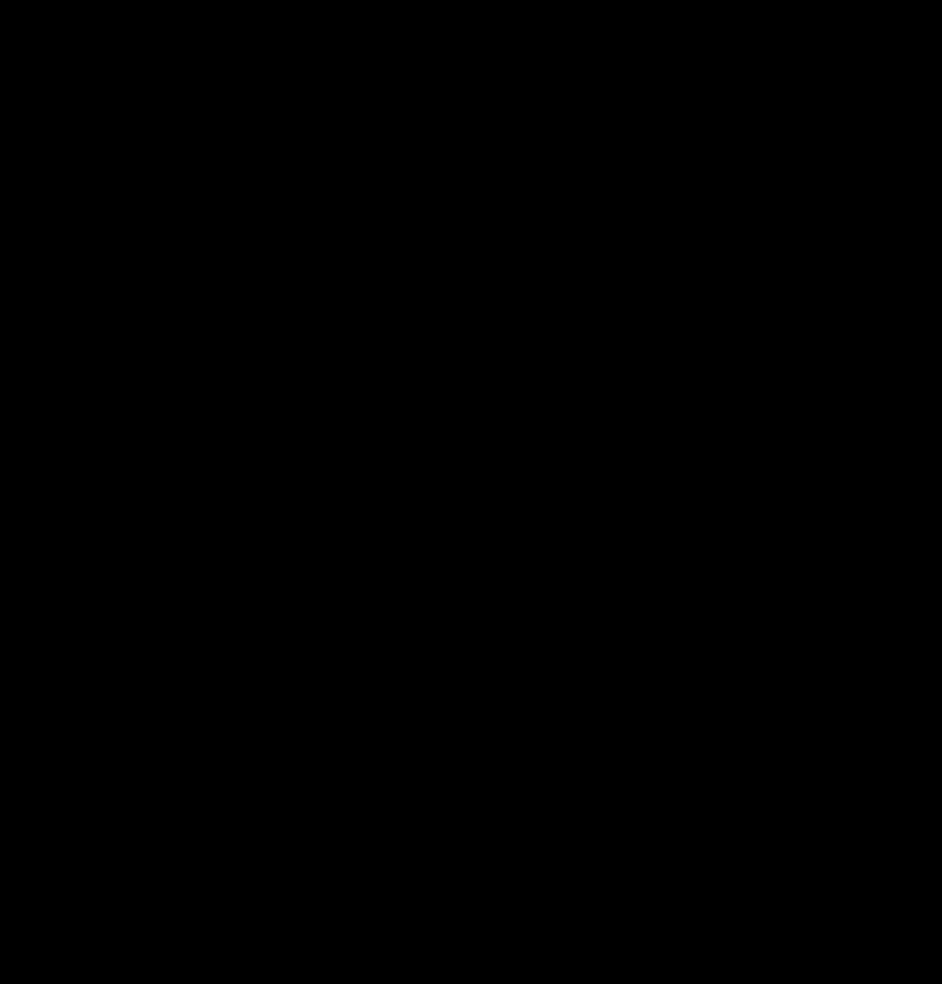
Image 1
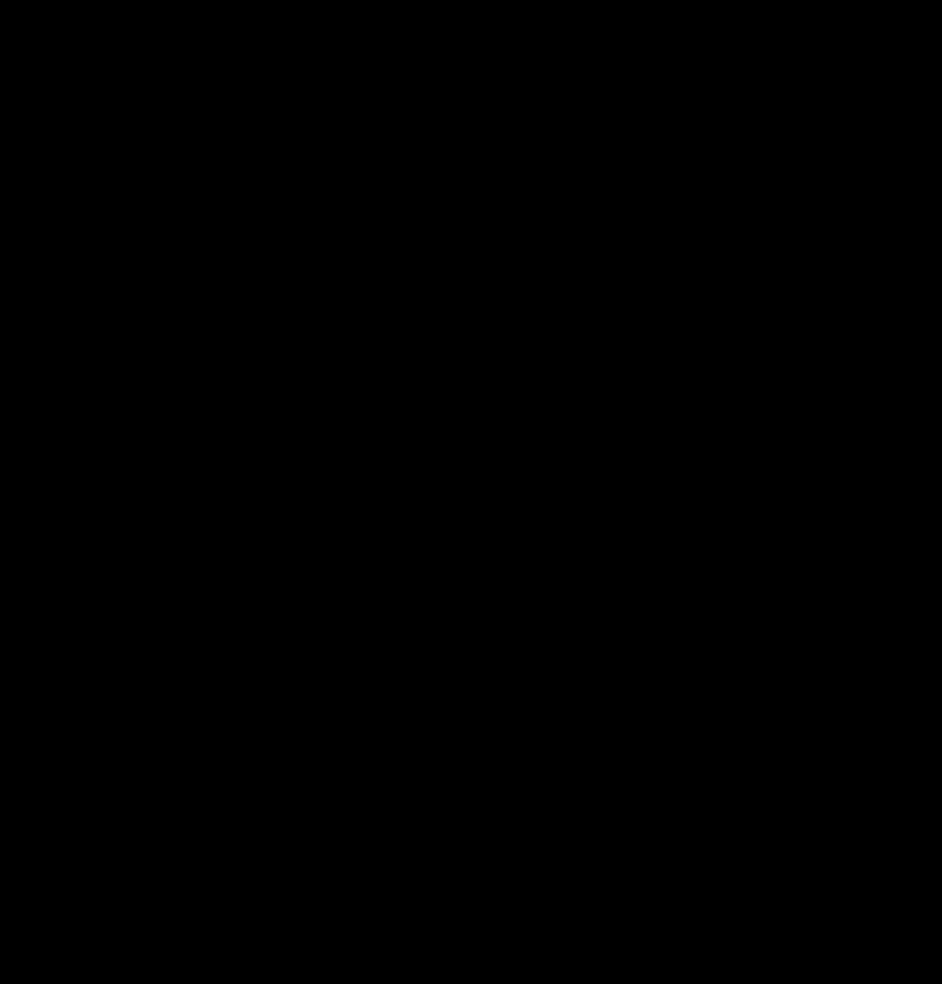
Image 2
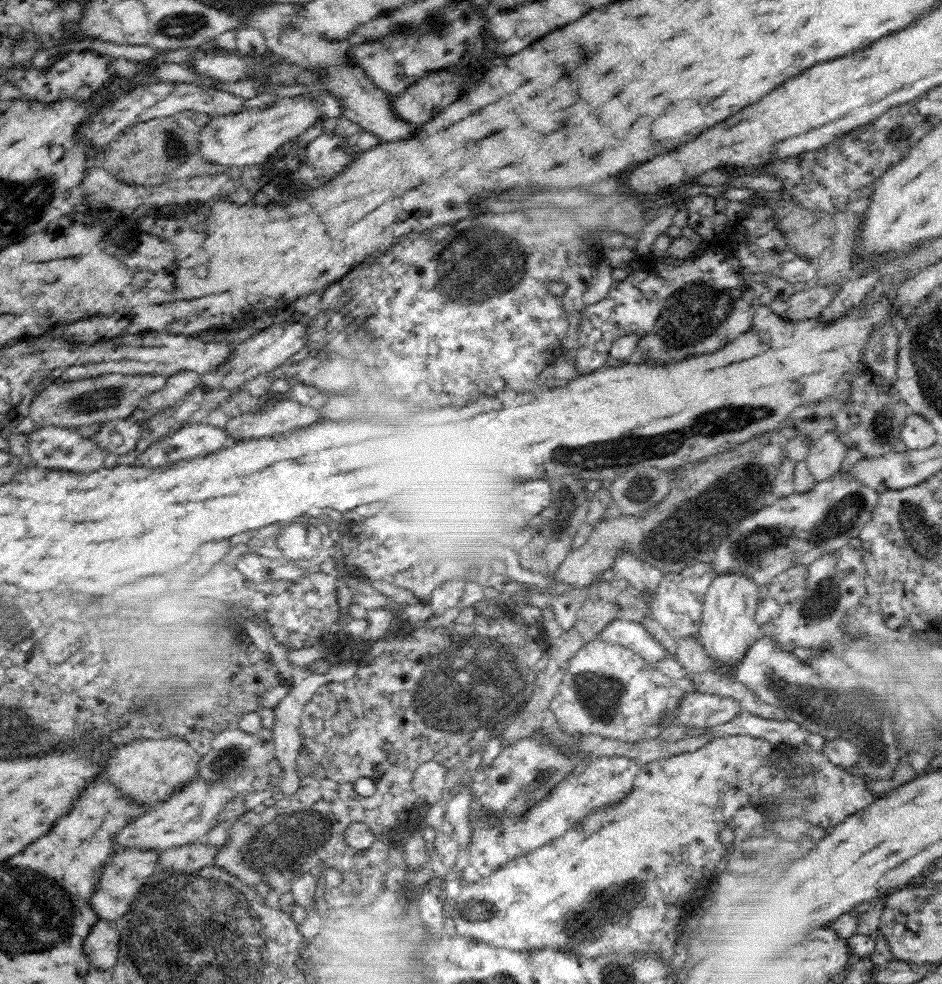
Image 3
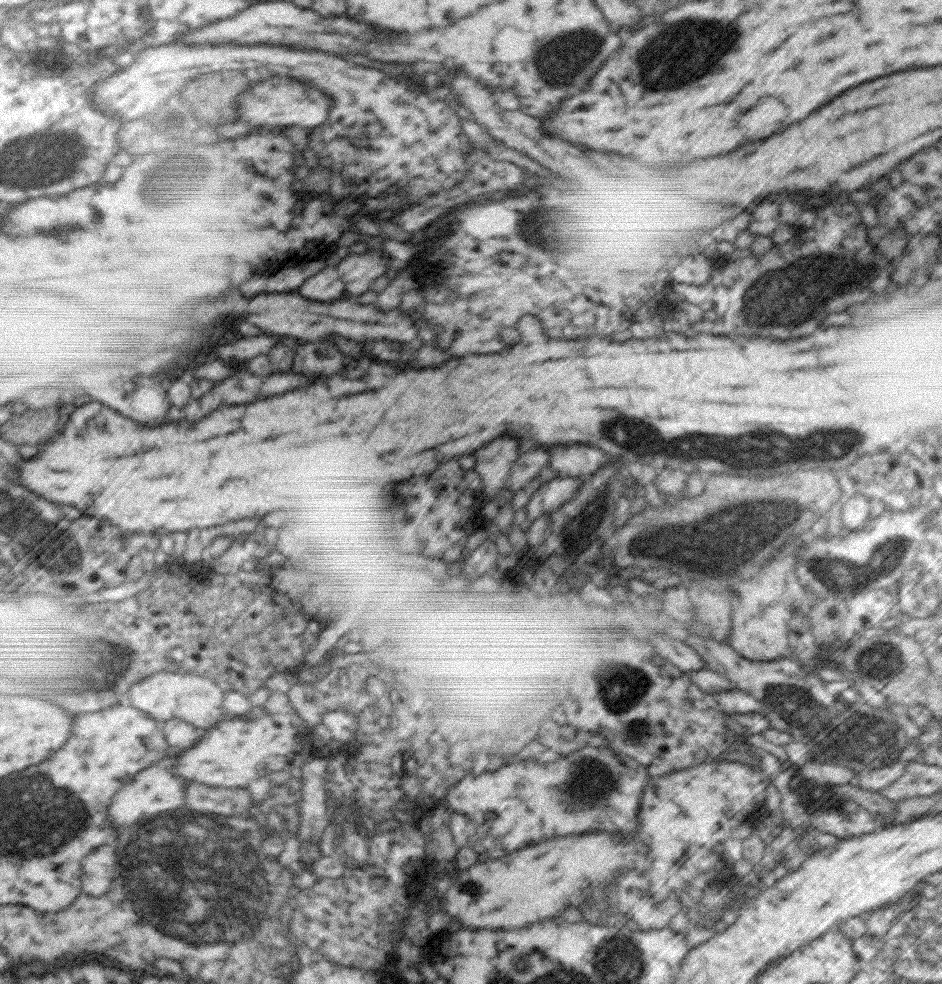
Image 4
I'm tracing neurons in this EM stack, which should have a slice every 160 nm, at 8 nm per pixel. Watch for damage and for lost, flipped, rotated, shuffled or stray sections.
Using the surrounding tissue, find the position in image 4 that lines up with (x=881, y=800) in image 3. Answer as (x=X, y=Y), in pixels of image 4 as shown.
(x=890, y=823)

